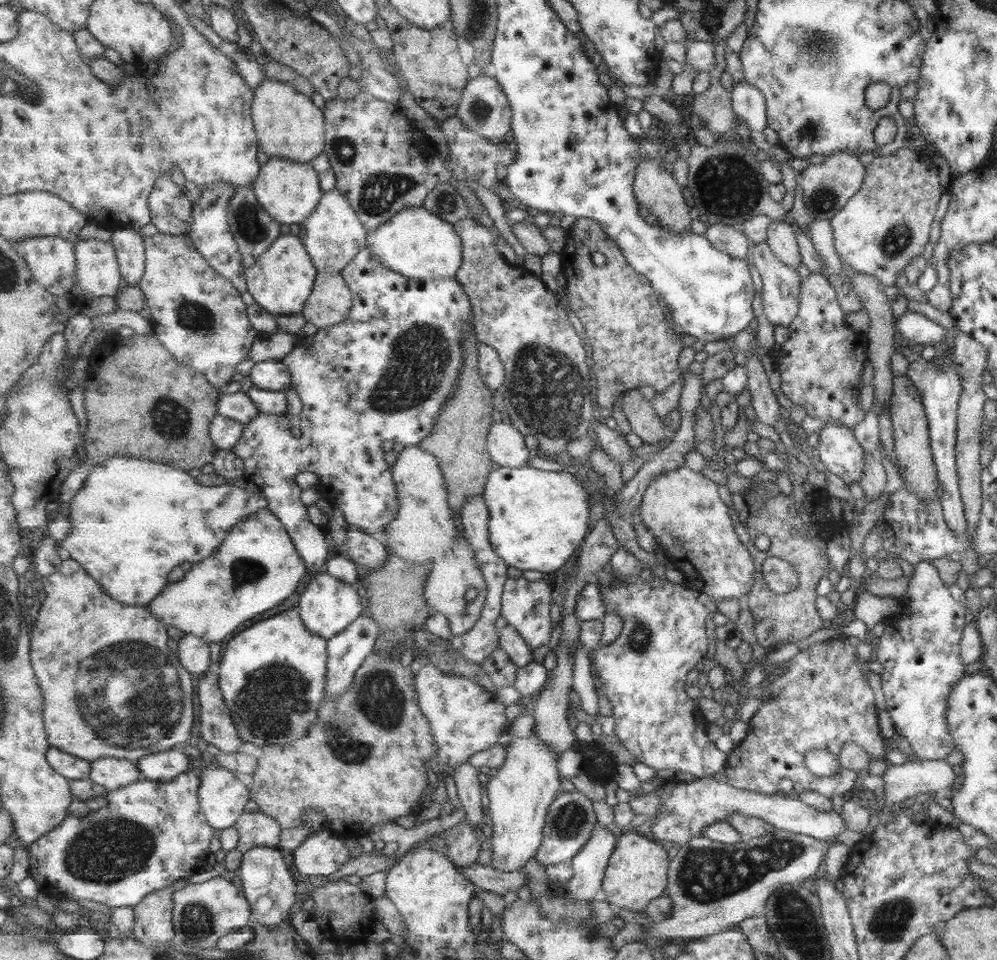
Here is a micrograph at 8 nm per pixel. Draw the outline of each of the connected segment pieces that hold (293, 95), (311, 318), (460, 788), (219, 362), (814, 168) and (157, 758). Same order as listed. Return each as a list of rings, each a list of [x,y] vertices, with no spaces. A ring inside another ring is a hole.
[[[266,79],[254,89],[252,118],[255,120],[257,136],[261,136],[263,152],[270,157],[281,157],[311,163],[321,153],[326,144],[326,119],[321,108],[313,104],[310,96],[299,92],[288,82]]]
[[[318,271],[312,295],[308,298],[302,315],[308,323],[314,324],[319,329],[342,323],[348,318],[353,308],[352,298],[352,290],[341,274],[334,275],[333,273]]]
[[[469,762],[460,764],[454,770],[452,778],[457,786],[457,795],[462,807],[467,811],[469,822],[475,824],[488,822],[489,819],[483,814],[483,792],[485,787],[479,782],[481,769],[471,766]]]
[[[157,233],[144,236],[146,248],[146,271],[138,284],[144,292],[147,306],[151,309],[151,325],[161,344],[165,345],[173,356],[182,363],[203,373],[206,380],[220,389],[238,379],[237,364],[241,364],[250,353],[253,341],[259,331],[252,325],[248,317],[248,305],[241,300],[241,293],[232,280],[221,276],[209,261],[200,254],[188,234],[171,236]]]
[[[839,151],[827,156],[820,164],[808,164],[800,172],[799,188],[803,195],[803,204],[814,220],[829,220],[861,187],[865,168],[857,161],[857,157],[857,154]]]
[[[185,747],[145,755],[137,765],[147,779],[161,782],[171,782],[176,776],[194,768]]]

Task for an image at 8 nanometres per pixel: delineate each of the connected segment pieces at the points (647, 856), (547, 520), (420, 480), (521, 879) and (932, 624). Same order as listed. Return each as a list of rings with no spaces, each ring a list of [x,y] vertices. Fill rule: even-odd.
[[[626,830],[619,831],[617,839],[615,852],[605,872],[603,897],[621,908],[643,912],[652,900],[667,892],[670,866],[668,848],[663,843]]]
[[[523,465],[521,468],[499,466],[488,478],[483,492],[490,510],[489,532],[493,548],[505,559],[508,566],[521,571],[538,570],[555,572],[575,554],[583,544],[591,522],[591,494],[581,478],[571,472],[547,471]]]
[[[419,445],[404,447],[394,462],[393,480],[397,487],[399,506],[396,519],[386,526],[386,532],[382,536],[385,545],[392,548],[397,556],[407,562],[414,562],[415,564],[430,562],[432,564],[427,577],[427,586],[425,586],[425,599],[429,602],[429,607],[445,616],[450,624],[452,635],[469,634],[483,616],[488,596],[488,585],[468,538],[464,535],[464,532],[462,533],[458,529],[458,524],[454,519],[454,510],[448,501],[449,493],[446,478],[437,457],[422,449]],[[473,588],[479,590],[479,596],[477,596],[477,600],[467,602],[465,596]]]
[[[471,864],[465,868],[459,868],[474,885],[479,886],[489,892],[503,895],[505,892],[515,892],[519,886],[527,885],[527,876],[523,872],[499,872],[493,866],[481,866],[481,864]]]
[[[923,560],[913,565],[913,574],[909,577],[909,582],[907,582],[907,590],[902,597],[897,597],[897,601],[901,603],[903,607],[903,614],[895,618],[891,618],[886,621],[885,628],[883,628],[883,634],[879,638],[874,639],[875,644],[873,644],[873,654],[875,654],[875,661],[881,665],[880,676],[881,690],[883,693],[883,698],[885,700],[885,711],[891,717],[891,723],[893,723],[893,729],[897,735],[905,738],[911,748],[911,758],[916,760],[944,760],[945,756],[954,749],[953,741],[951,741],[951,736],[947,734],[947,724],[945,724],[945,709],[946,702],[949,693],[952,688],[957,684],[957,681],[964,675],[964,666],[959,662],[959,641],[961,637],[961,632],[963,626],[965,625],[965,612],[963,606],[960,603],[955,602],[951,598],[949,590],[947,587],[943,586],[942,581],[937,575],[935,567],[928,563],[927,560]]]

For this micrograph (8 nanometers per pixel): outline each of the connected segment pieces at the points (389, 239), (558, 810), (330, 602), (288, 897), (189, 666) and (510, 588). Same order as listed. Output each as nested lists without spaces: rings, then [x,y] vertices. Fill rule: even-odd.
[[[407,207],[368,234],[367,248],[382,263],[410,279],[456,278],[464,263],[464,246],[449,221],[423,207]]]
[[[561,790],[549,809],[544,828],[544,839],[535,859],[544,867],[571,862],[572,858],[579,854],[583,845],[592,837],[592,832],[597,826],[599,824],[595,810],[593,810],[593,801],[577,790],[572,792]]]
[[[327,572],[314,573],[314,578],[301,595],[297,608],[305,626],[317,636],[325,637],[327,640],[345,632],[364,614],[361,596],[357,594],[357,590],[351,584],[346,584]]]
[[[256,846],[248,850],[243,854],[242,864],[236,873],[242,882],[242,891],[253,908],[263,896],[269,897],[273,902],[273,908],[269,912],[253,911],[252,916],[256,922],[267,926],[280,926],[291,919],[289,914],[297,904],[297,881],[295,874],[291,874],[289,866],[285,864],[285,858],[278,847]]]
[[[184,634],[179,640],[178,655],[182,667],[195,674],[203,674],[211,666],[211,648],[203,638]]]
[[[524,576],[508,578],[504,587],[502,599],[502,617],[508,626],[515,628],[521,634],[531,649],[549,644],[553,630],[551,620],[551,586],[545,580],[529,581]]]

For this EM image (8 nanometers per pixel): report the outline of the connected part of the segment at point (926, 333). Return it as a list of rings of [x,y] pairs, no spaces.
[[[912,311],[902,313],[895,319],[894,326],[908,344],[933,345],[945,338],[946,329]]]

